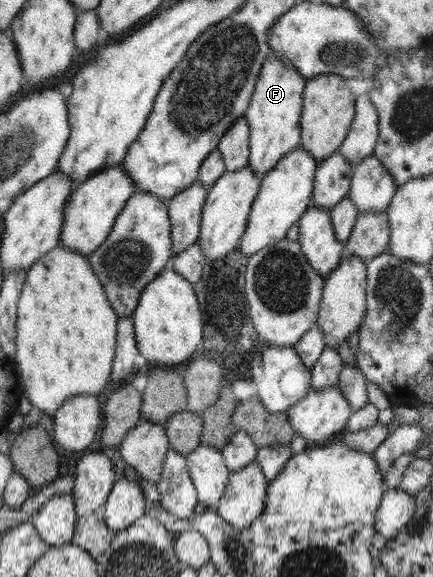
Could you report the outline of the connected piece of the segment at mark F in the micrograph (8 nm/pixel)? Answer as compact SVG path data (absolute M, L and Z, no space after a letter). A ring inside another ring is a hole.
M273 51L263 61L261 73L244 115L250 129L248 167L257 176L264 176L286 153L299 147L302 97L306 81L292 65L284 63Z

